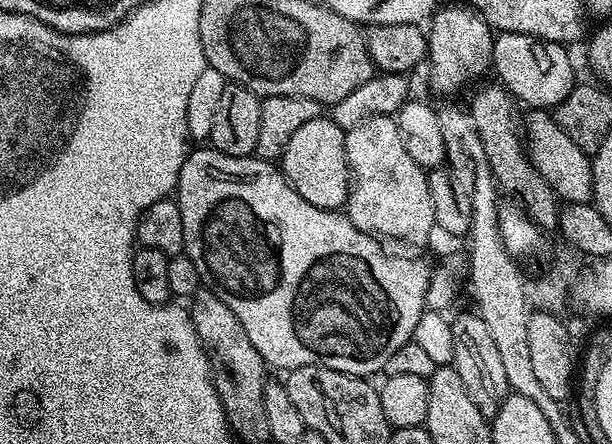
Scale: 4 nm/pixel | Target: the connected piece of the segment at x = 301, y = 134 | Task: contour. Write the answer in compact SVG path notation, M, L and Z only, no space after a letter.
M322 116L302 124L291 136L287 148L283 148L279 159L279 169L285 179L307 200L320 210L341 210L348 203L349 161L345 151L345 131L335 124L332 117Z

